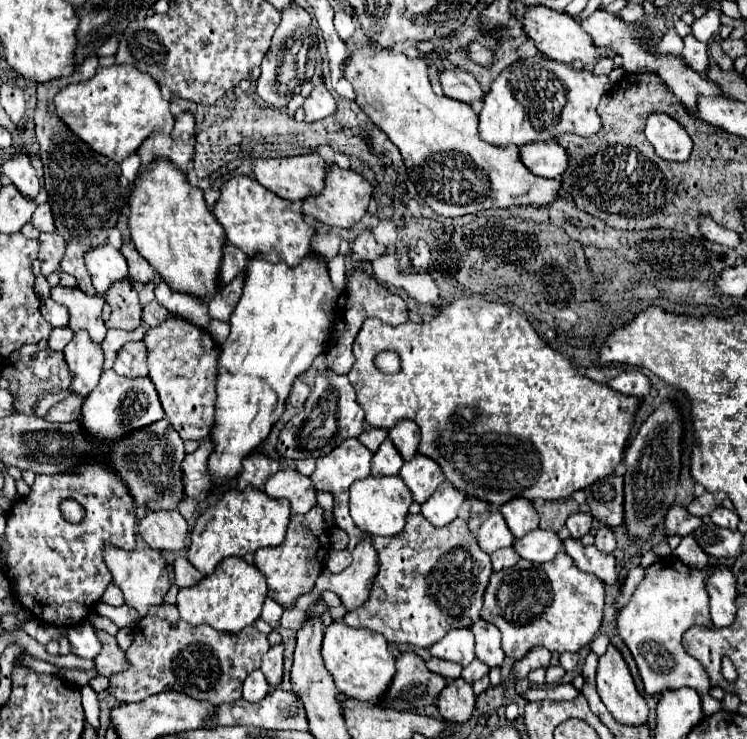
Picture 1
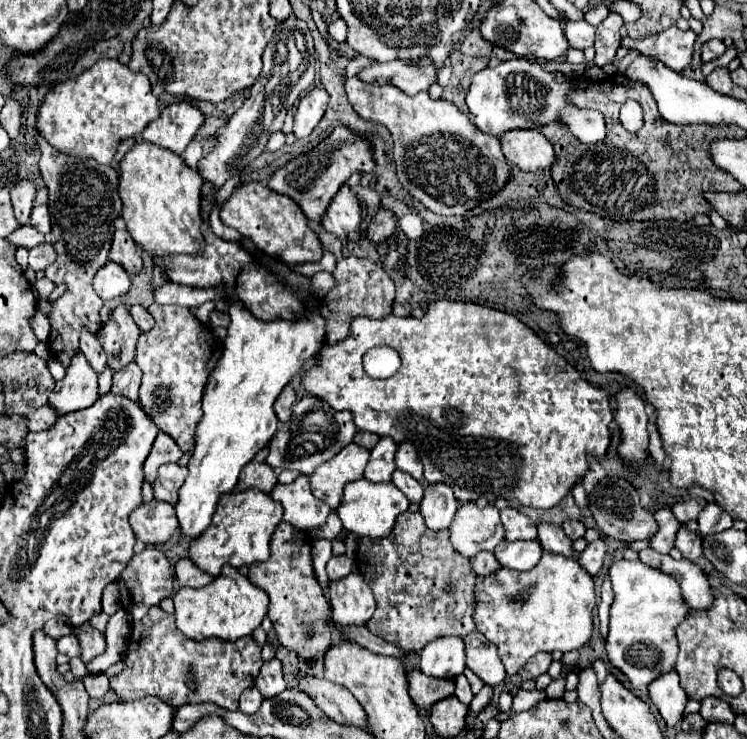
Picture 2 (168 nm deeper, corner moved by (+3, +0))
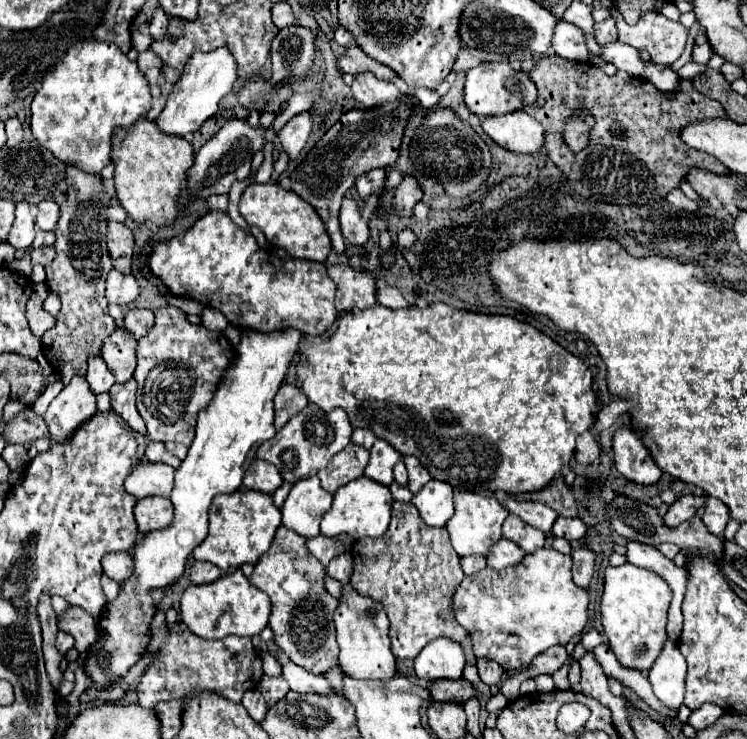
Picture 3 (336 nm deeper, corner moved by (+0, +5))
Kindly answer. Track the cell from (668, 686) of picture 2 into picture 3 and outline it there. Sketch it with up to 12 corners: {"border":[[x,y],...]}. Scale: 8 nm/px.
{"border":[[668,638],[648,680],[656,698],[678,710],[686,660]]}

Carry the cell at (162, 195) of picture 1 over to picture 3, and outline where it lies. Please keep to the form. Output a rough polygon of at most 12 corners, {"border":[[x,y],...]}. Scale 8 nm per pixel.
{"border":[[142,116],[116,128],[116,198],[138,224],[172,224],[192,166],[186,138]]}

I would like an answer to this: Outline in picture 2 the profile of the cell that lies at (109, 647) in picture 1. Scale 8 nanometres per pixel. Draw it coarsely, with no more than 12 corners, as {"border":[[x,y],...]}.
{"border":[[89,623],[75,627],[83,663],[105,653],[105,635]]}

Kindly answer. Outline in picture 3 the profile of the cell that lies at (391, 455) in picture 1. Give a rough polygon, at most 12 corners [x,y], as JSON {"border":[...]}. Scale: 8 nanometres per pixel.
{"border":[[384,440],[370,450],[366,478],[390,486],[402,456]]}

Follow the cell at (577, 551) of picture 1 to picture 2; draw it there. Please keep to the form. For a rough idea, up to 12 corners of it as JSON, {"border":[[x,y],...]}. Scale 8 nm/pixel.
{"border":[[541,523],[539,543],[545,551],[577,557],[573,541],[559,525]]}

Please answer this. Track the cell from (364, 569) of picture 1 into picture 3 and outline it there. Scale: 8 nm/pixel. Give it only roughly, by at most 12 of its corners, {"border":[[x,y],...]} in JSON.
{"border":[[350,584],[334,614],[338,668],[358,680],[396,674],[380,602]]}

